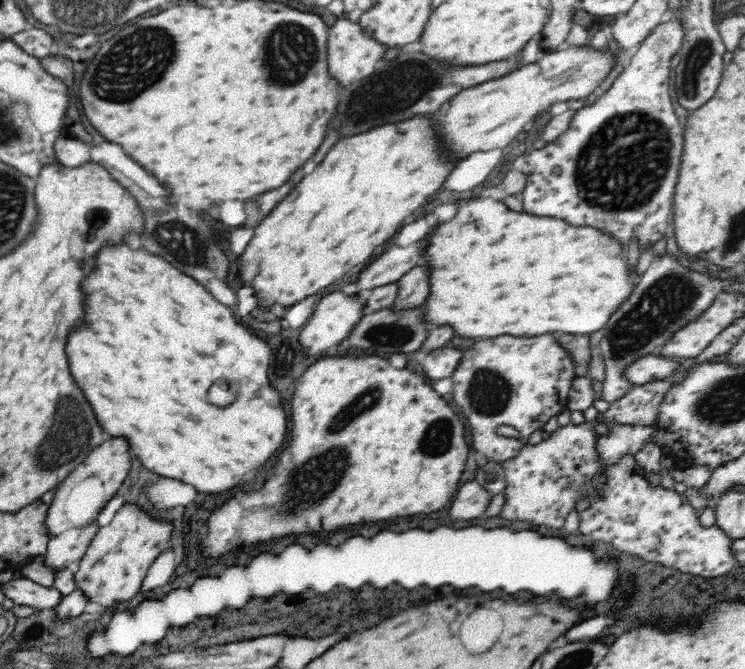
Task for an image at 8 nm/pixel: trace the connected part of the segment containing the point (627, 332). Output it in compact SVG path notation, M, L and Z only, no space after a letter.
M667 255L662 259L654 259L648 270L640 276L634 292L630 292L626 302L622 302L618 310L610 314L610 320L606 320L602 328L599 346L605 364L605 377L599 399L608 403L618 400L634 385L623 377L623 368L636 358L654 354L675 330L682 328L710 306L714 297L720 293L718 290L728 283L719 278L708 279L696 274Z

